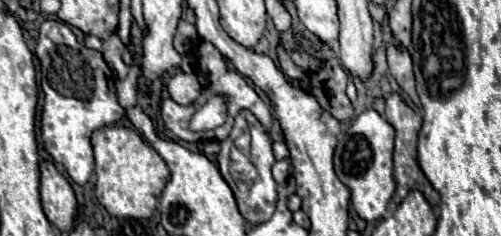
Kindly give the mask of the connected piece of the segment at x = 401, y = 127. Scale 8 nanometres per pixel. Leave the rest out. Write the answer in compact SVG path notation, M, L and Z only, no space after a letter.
M392 94L386 100L386 118L388 122L394 126L396 130L396 148L394 148L394 178L396 178L396 194L398 198L404 198L410 190L420 190L424 194L424 198L430 202L432 208L436 208L440 204L440 196L438 192L432 188L432 184L426 180L424 172L418 166L416 160L416 140L418 140L418 132L422 128L422 118L398 96Z

